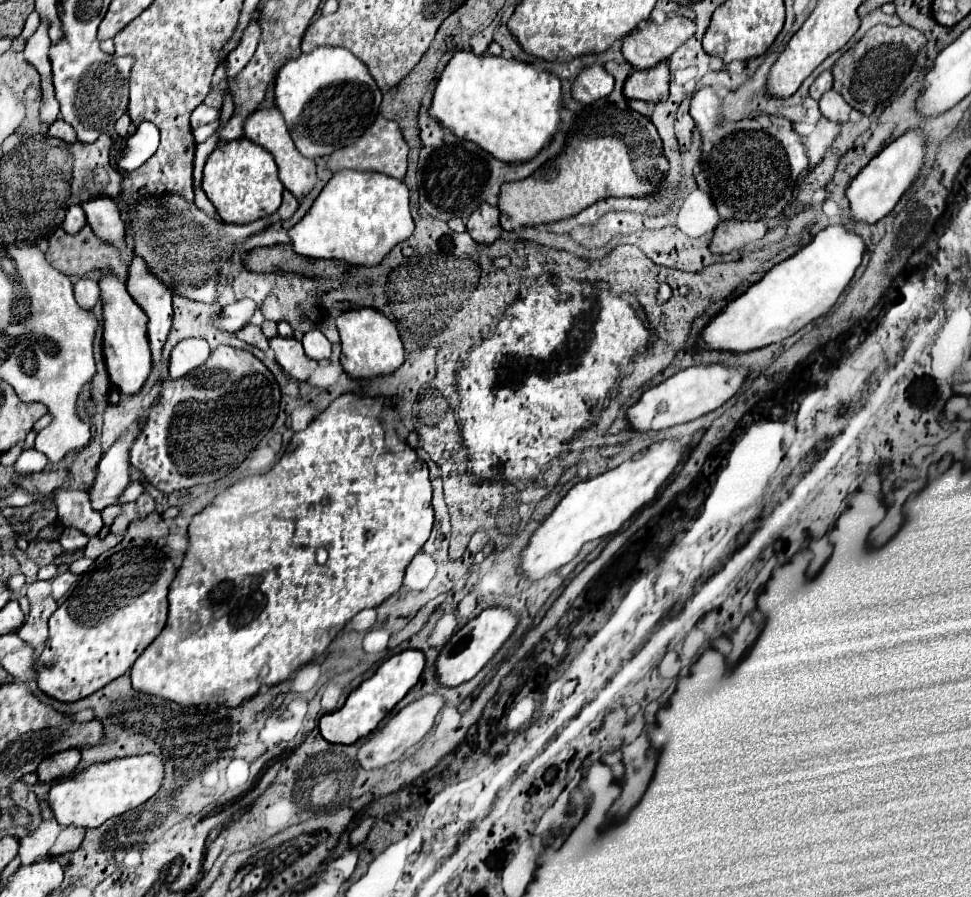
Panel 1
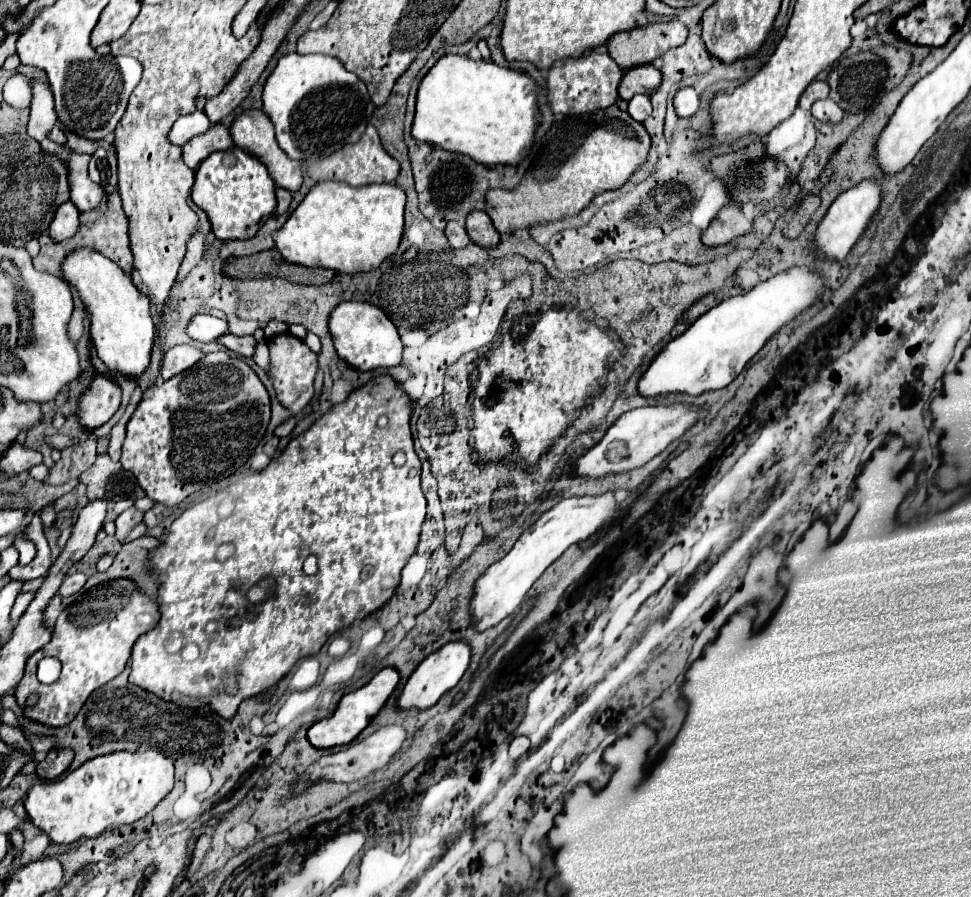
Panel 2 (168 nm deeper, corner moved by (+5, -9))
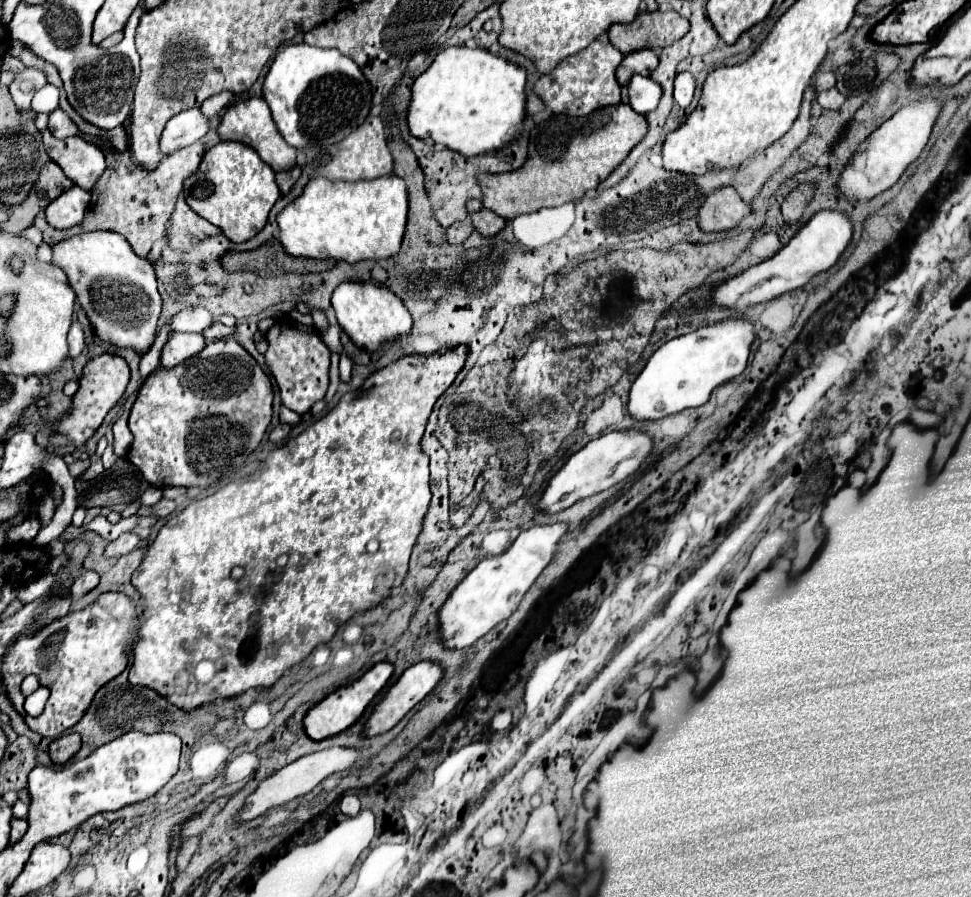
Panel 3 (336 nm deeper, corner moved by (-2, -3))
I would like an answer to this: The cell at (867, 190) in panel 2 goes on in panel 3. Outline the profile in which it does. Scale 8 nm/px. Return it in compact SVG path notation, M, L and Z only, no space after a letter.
M839 210L819 212L773 258L767 258L761 264L755 264L755 266L743 270L741 274L727 278L721 284L717 284L711 290L707 304L733 308L737 314L743 314L751 306L775 300L781 294L787 294L795 288L801 288L815 274L829 270L837 262L837 258L841 256L841 252L849 244L851 234L853 234L851 220L845 212L839 212Z

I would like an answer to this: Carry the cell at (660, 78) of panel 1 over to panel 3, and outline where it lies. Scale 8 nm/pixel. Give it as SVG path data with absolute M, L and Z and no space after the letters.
M637 50L637 52L631 52L619 64L617 80L619 80L621 86L627 86L633 74L649 76L651 70L655 70L657 64L659 64L659 58L657 58L657 54L653 50Z

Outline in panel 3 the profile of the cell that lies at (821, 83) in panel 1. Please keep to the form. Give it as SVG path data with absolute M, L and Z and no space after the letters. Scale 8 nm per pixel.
M821 72L821 74L817 76L817 80L815 80L815 90L817 90L817 92L829 90L829 88L833 88L833 86L835 86L835 76L833 76L833 72Z

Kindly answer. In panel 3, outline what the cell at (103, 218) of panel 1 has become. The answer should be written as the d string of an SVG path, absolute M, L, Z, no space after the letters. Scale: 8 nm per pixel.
M37 114L35 126L39 128L43 140L45 140L45 150L49 158L61 166L67 178L71 178L77 186L91 190L105 170L105 154L91 142L71 136L65 140L57 140L49 130L47 130L47 114Z

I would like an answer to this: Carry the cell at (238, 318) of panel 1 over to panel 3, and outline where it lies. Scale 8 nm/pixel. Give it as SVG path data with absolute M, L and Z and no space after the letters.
M185 308L171 318L171 332L203 332L215 320L205 308Z

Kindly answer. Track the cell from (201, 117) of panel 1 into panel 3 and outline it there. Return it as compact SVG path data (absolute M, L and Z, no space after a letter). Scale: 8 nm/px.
M187 108L183 112L179 112L177 116L173 116L163 134L161 134L161 150L163 156L171 156L175 152L179 152L185 146L191 146L193 142L197 142L199 138L203 138L209 130L209 120L201 114L201 110L195 108Z

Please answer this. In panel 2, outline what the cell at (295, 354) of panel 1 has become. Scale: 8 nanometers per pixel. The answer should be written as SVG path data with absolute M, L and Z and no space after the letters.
M290 332L270 338L268 348L270 348L270 378L276 396L282 402L282 406L286 406L292 414L298 414L304 406L310 404L314 396L314 376L318 372L318 362L316 362L318 356Z

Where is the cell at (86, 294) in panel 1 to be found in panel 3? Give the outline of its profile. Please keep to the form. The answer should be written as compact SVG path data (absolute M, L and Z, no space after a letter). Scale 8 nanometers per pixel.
M73 322L71 330L69 330L69 356L75 358L75 356L79 356L81 350L83 350L83 330L81 330L79 322Z

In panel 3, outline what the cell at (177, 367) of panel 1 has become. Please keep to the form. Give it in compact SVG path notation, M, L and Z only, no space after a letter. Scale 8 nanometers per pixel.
M173 332L163 346L161 352L161 366L171 368L203 350L205 338L203 334L189 334L189 332Z

